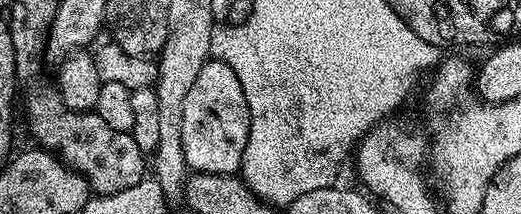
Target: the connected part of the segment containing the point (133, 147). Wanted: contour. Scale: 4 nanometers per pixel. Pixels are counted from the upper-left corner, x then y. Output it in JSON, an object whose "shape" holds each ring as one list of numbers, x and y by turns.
{"shape":[[49,88,49,90,39,91,26,104,25,118,29,121,29,130,33,133,34,140,37,141,34,143,38,147,56,154,65,165,70,166,78,174,82,174,94,195,104,196,115,192,123,192,123,188,131,188,146,177,147,158,139,148,139,144,135,144,132,133,116,134,96,112,67,108,67,104,63,104,63,100,56,89]]}

